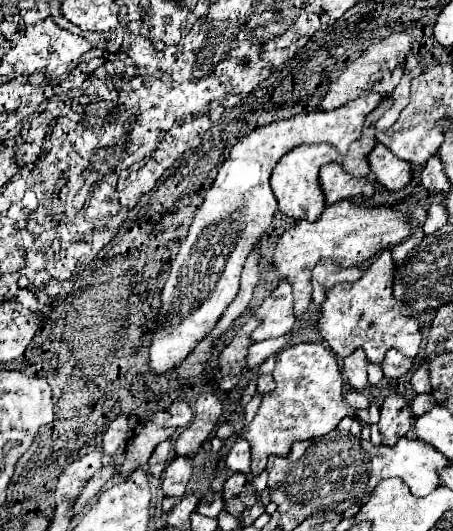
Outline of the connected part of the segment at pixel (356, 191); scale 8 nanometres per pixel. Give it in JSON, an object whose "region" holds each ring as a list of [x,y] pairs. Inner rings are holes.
{"region":[[[328,163],[320,169],[320,183],[326,203],[332,205],[342,199],[356,199],[370,181],[368,177],[354,177],[346,173],[340,163]]]}

